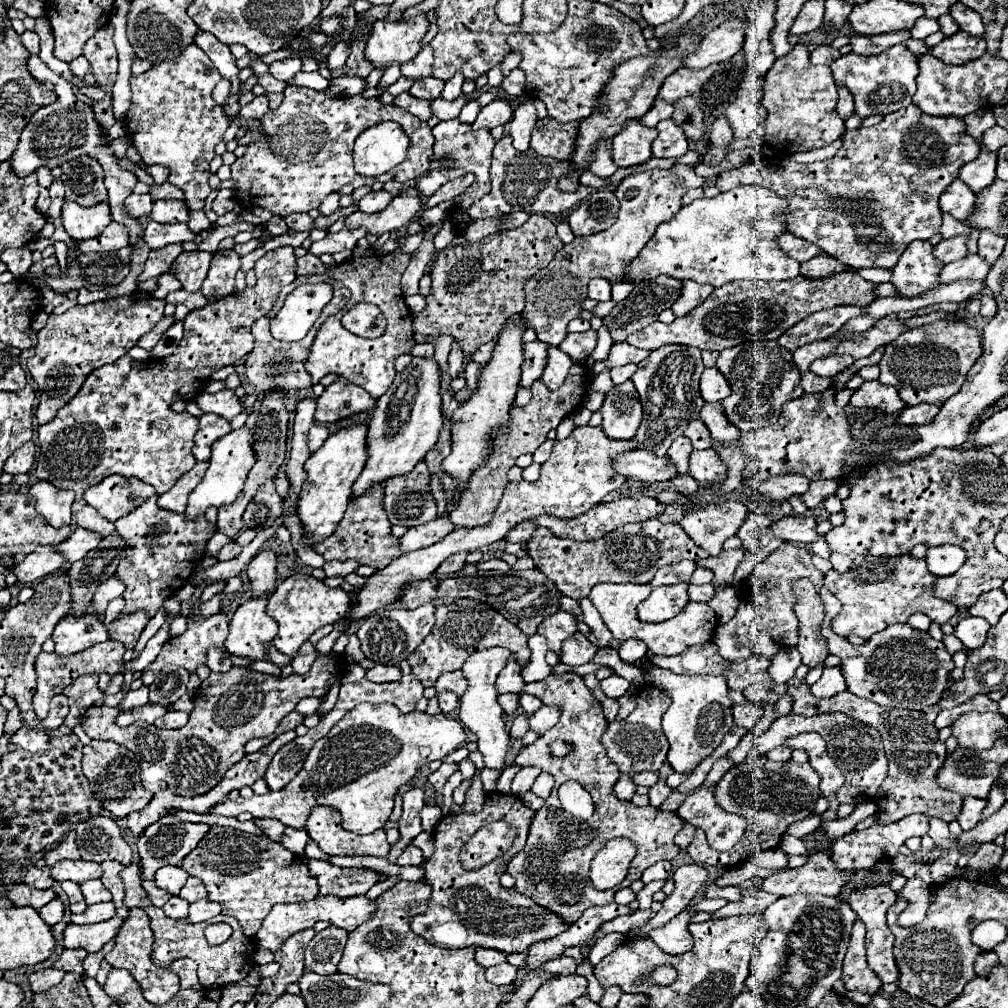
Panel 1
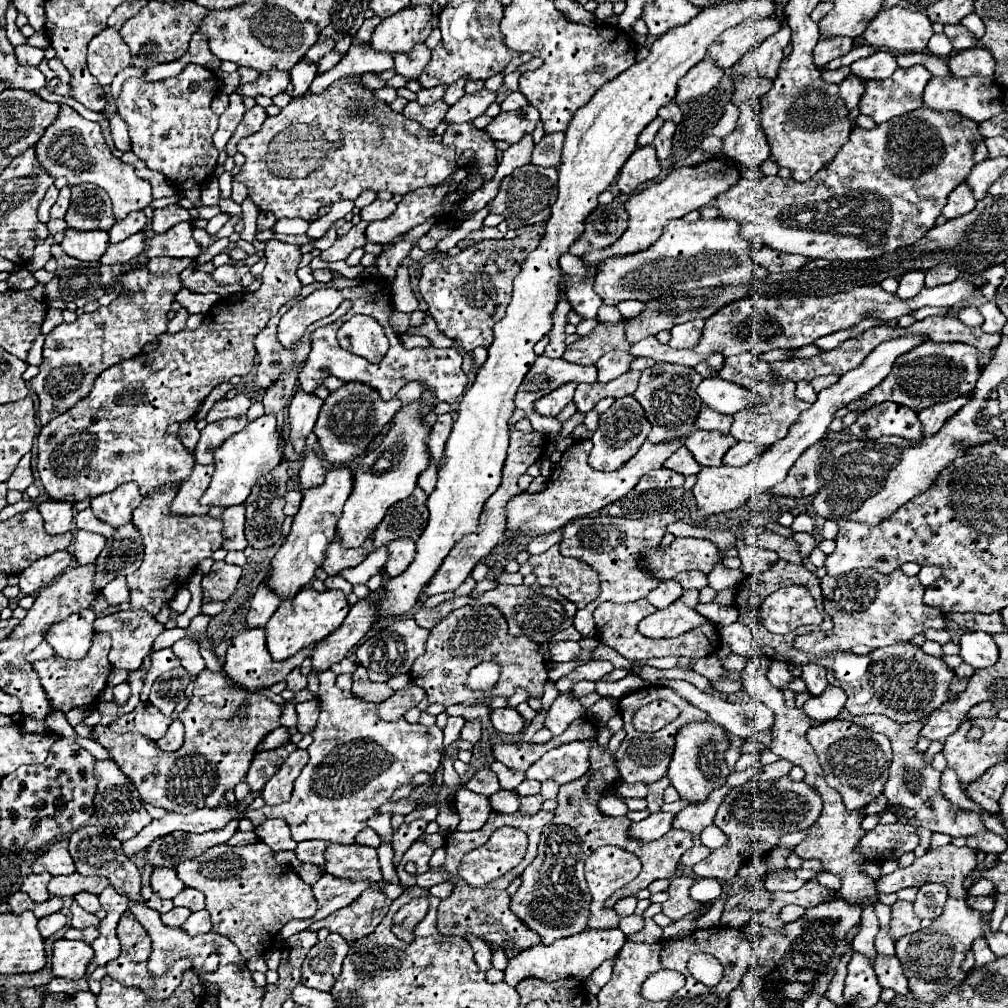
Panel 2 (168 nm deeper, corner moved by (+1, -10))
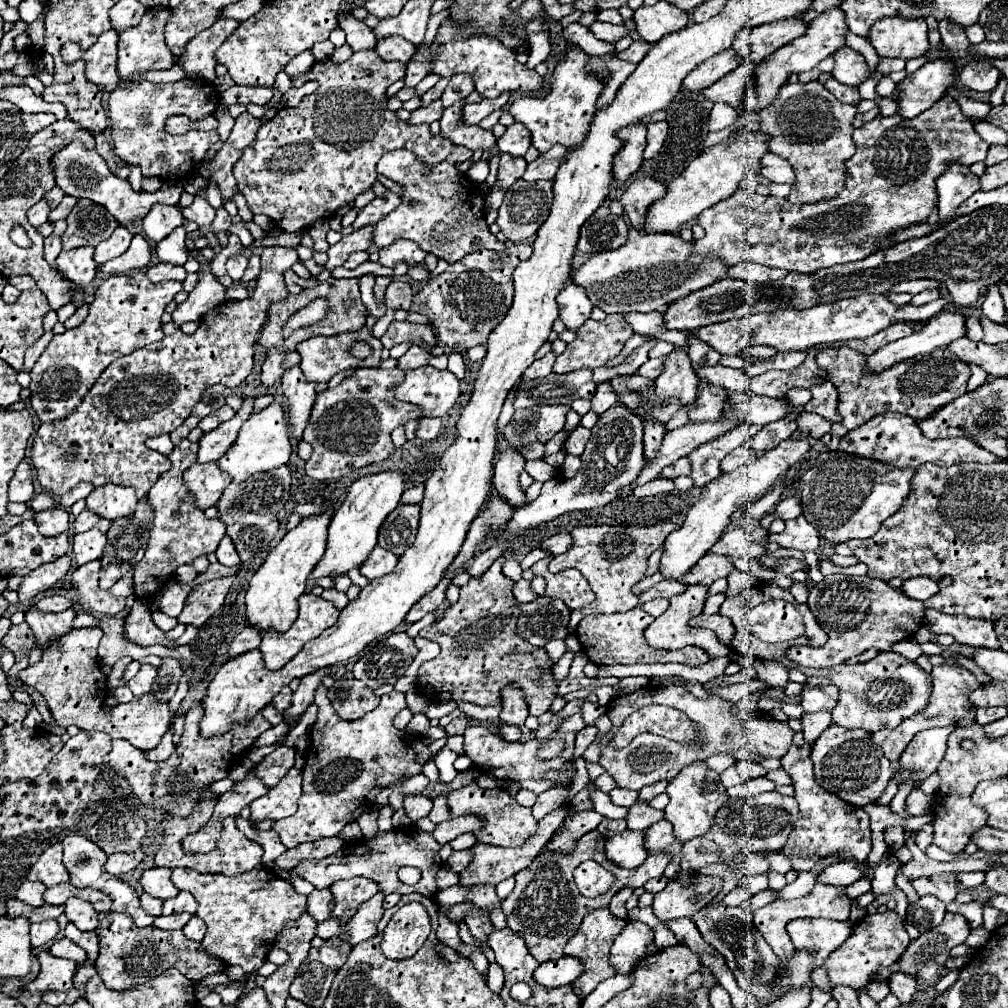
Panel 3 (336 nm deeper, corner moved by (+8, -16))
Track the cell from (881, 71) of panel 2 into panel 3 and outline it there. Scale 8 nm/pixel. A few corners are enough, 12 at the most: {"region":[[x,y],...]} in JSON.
{"region":[[889,76],[877,82],[879,96],[891,96],[897,84]]}

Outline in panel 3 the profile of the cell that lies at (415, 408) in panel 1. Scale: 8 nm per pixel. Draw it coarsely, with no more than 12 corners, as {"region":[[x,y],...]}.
{"region":[[397,470],[361,476],[331,518],[307,580],[347,574],[405,492]]}

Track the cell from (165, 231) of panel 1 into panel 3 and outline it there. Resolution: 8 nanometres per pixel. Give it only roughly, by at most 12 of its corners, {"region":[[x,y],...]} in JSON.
{"region":[[175,228],[155,248],[161,262],[183,266],[187,232]]}

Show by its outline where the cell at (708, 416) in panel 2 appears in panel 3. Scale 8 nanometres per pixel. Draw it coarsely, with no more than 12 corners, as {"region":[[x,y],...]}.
{"region":[[709,384],[689,410],[691,422],[719,420],[727,390]]}

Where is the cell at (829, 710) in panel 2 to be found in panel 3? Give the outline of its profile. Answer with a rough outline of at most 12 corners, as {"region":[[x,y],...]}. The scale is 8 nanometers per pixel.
{"region":[[831,712],[803,714],[803,734],[811,746],[831,726]]}

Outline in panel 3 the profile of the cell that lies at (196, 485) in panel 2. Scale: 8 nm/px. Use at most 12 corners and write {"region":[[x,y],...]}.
{"region":[[193,464],[183,482],[199,510],[215,506],[231,478],[215,464]]}

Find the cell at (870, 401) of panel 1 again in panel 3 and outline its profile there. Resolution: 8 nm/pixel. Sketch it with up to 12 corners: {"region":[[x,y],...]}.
{"region":[[875,416],[839,450],[917,468],[997,462],[969,438],[929,440],[913,418]]}

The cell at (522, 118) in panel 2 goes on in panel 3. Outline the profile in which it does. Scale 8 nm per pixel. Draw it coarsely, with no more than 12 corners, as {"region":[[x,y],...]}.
{"region":[[513,122],[497,140],[501,152],[525,156],[531,146],[525,124]]}

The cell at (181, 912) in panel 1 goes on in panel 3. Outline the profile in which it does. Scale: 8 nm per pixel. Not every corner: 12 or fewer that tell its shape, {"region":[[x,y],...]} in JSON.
{"region":[[191,914],[159,916],[153,926],[159,930],[181,930]]}

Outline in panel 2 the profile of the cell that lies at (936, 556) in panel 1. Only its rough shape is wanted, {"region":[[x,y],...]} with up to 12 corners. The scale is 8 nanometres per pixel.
{"region":[[926,566],[918,572],[920,584],[926,588],[942,576],[936,566]]}

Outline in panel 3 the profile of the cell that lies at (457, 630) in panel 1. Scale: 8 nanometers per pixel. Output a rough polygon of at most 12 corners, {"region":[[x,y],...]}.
{"region":[[491,566],[491,604],[453,604],[419,632],[431,700],[501,704],[523,690],[541,716],[553,662],[515,634],[513,580]]}

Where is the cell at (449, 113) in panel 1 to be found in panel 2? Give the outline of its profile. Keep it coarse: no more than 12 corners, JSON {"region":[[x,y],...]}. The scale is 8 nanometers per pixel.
{"region":[[496,92],[466,94],[450,106],[444,120],[472,122],[482,116]]}

